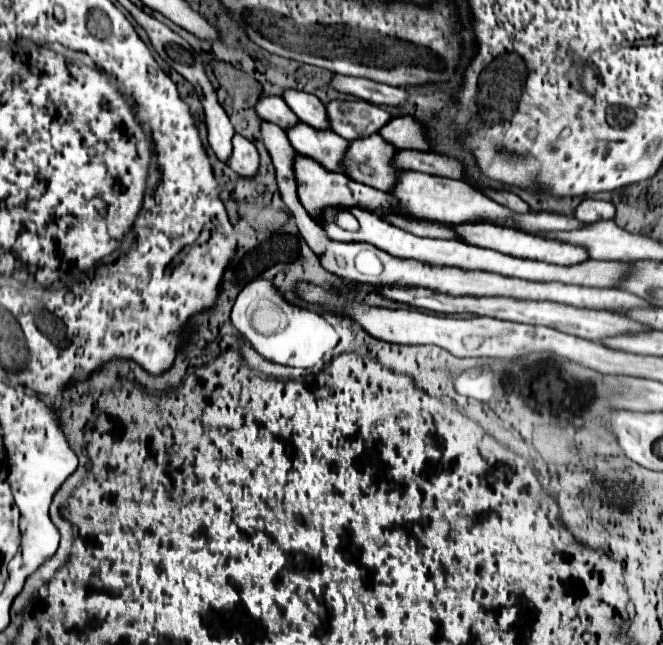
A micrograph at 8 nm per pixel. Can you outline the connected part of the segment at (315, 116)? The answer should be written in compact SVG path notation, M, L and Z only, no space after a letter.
M287 88L283 90L283 100L287 102L287 106L297 114L297 118L313 128L329 128L327 124L327 112L323 102L315 96L315 94L307 94L295 88Z

